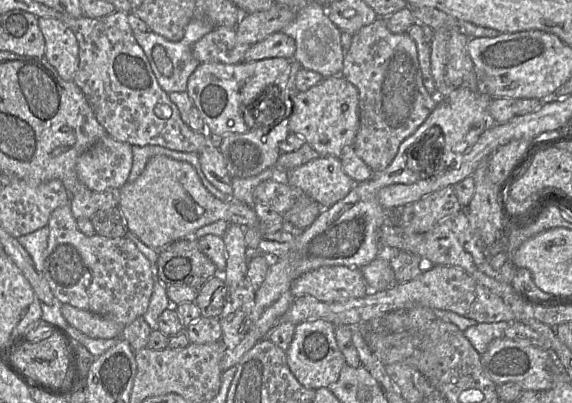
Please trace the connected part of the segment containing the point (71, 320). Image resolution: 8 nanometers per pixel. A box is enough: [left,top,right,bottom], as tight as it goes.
[60,303,125,338]

